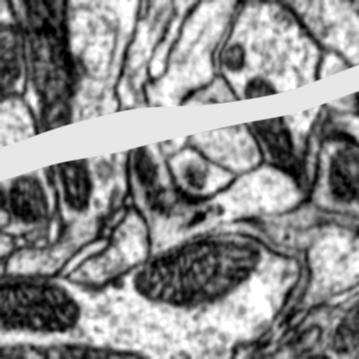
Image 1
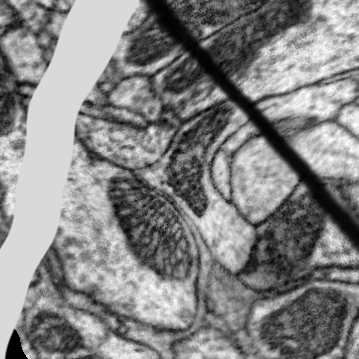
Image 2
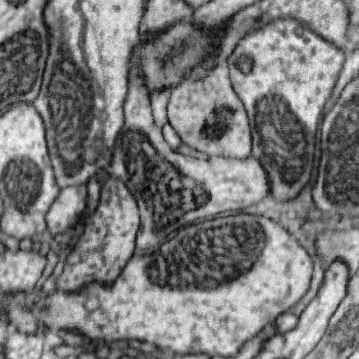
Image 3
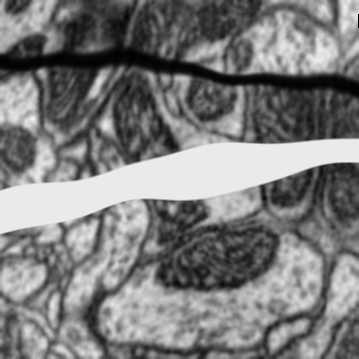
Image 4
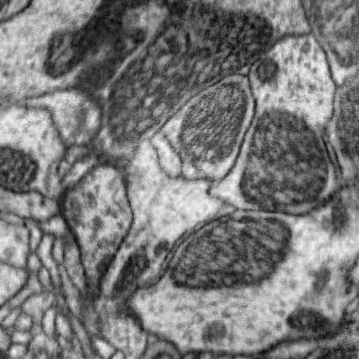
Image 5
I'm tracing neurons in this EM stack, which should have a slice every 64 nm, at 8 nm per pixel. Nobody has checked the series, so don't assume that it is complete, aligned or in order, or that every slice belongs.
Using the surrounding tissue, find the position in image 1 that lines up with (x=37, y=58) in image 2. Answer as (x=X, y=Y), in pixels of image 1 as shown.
(x=39, y=258)

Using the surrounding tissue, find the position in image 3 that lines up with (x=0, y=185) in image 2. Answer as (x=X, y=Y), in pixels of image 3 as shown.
(x=132, y=341)

